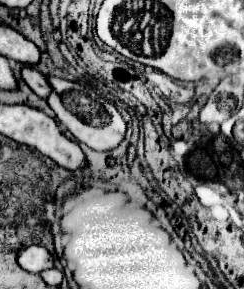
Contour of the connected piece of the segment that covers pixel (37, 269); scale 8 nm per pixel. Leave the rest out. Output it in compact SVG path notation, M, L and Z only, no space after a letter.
M29 245L25 249L19 251L17 255L17 263L31 273L41 273L43 269L51 269L53 267L53 257L51 253L41 247L41 245Z

